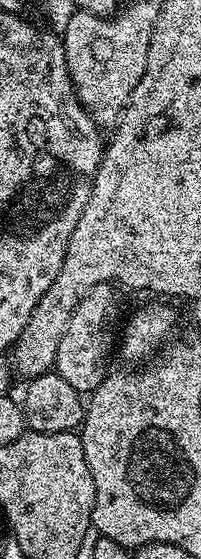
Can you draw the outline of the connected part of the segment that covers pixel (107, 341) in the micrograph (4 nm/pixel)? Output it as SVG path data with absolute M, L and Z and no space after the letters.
M99 284L75 308L67 330L59 340L55 371L81 394L91 394L109 375L107 368L123 327L124 306L121 292L111 284Z

